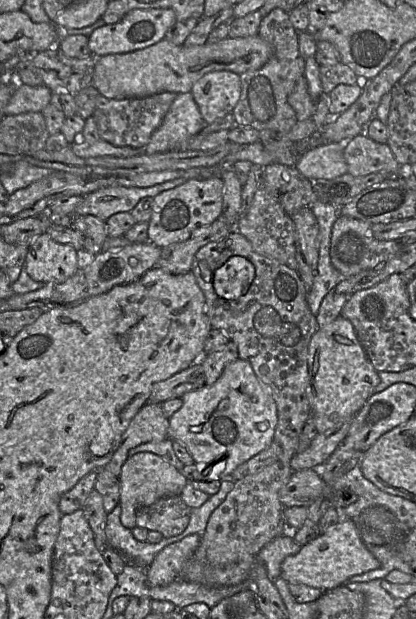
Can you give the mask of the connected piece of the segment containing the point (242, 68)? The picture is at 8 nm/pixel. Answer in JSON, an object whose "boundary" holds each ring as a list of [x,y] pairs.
{"boundary":[[[259,35],[232,38],[203,45],[174,45],[163,39],[154,45],[125,54],[96,58],[93,86],[109,99],[144,98],[162,92],[186,93],[206,73],[227,70],[241,75],[258,70],[271,58],[271,45]]]}

